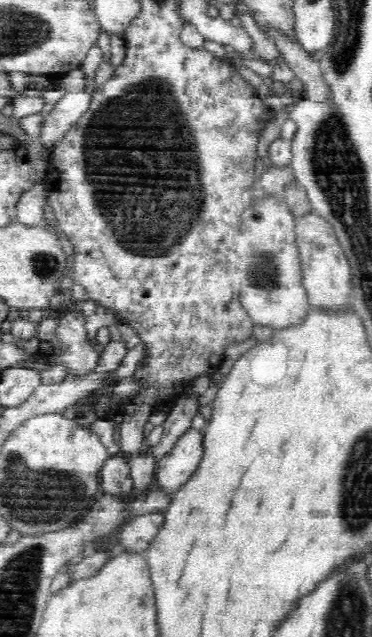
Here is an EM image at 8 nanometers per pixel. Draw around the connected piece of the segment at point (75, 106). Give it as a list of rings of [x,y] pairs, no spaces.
[[[69,91],[53,106],[44,117],[39,140],[44,148],[52,150],[54,142],[62,134],[75,127],[79,117],[88,110],[92,102],[92,94],[81,91]]]

